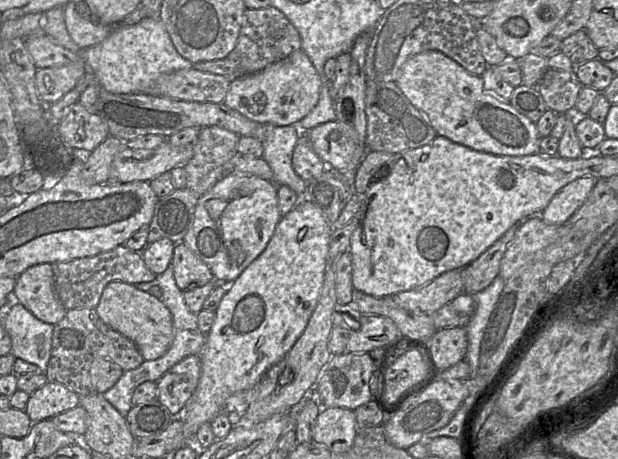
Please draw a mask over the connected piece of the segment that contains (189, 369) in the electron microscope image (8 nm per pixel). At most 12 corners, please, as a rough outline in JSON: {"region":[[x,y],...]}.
{"region":[[199,355],[172,366],[156,383],[157,399],[181,413],[201,376]]}

